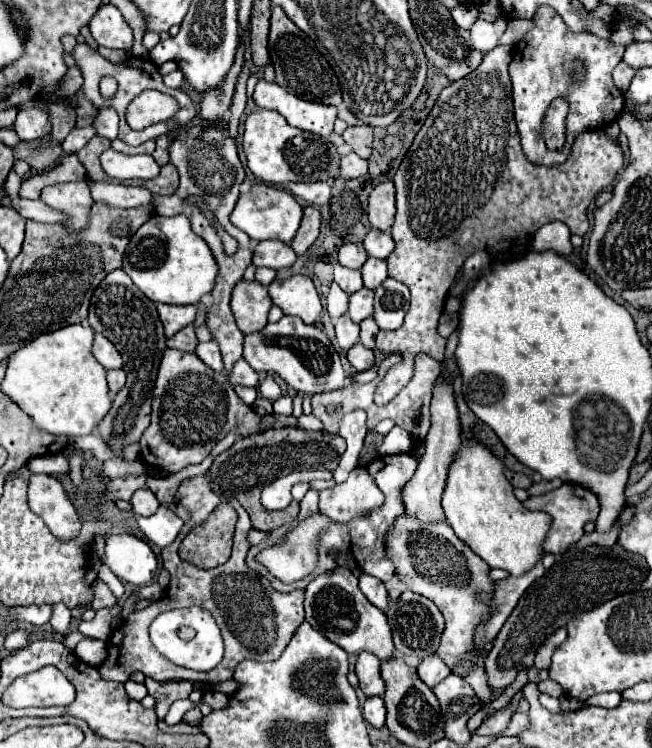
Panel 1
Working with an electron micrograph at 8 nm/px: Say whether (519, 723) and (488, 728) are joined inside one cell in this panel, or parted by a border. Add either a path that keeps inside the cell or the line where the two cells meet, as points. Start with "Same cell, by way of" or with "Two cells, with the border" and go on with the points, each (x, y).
Two cells, with the border (503, 734), (506, 731), (506, 728), (508, 728), (508, 726), (510, 725), (510, 722), (512, 721), (512, 716), (515, 714), (515, 712)

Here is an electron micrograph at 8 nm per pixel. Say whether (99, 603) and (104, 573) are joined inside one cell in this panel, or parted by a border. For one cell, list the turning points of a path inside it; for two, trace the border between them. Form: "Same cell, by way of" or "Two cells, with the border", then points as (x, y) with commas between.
Two cells, with the border (98, 579), (102, 579), (104, 581), (104, 584), (108, 586), (108, 588), (112, 591), (112, 594), (114, 594), (114, 596), (118, 599)

